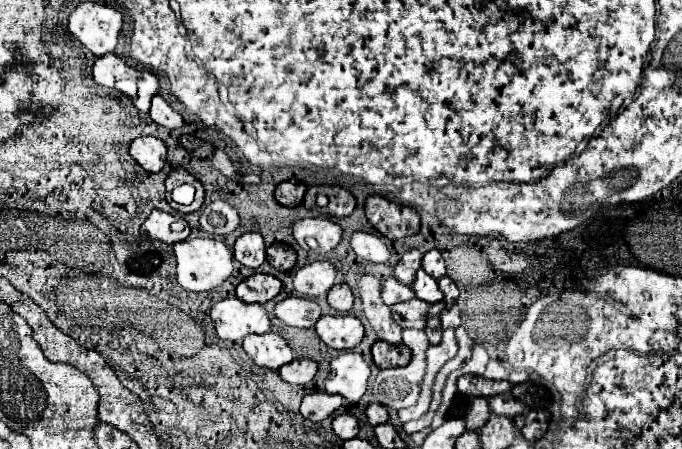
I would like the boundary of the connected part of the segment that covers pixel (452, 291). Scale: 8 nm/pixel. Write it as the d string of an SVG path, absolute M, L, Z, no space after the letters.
M444 276L444 278L438 280L438 286L440 286L440 290L444 292L444 302L446 302L446 306L452 306L452 304L456 302L456 298L458 298L458 288L456 288L456 284L454 284L448 276Z

